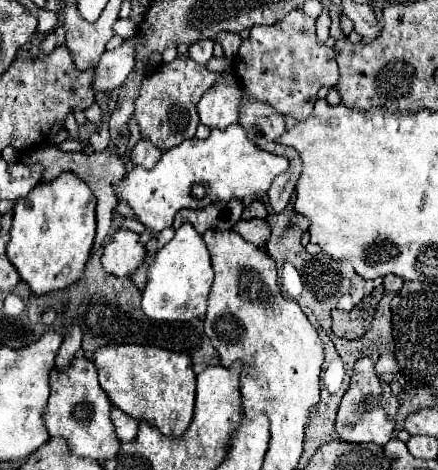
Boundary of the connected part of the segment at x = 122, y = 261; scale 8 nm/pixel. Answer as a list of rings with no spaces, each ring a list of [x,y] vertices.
[[[119,229],[111,235],[103,249],[103,269],[115,277],[131,275],[145,257],[145,247],[139,243],[139,235],[133,231]]]

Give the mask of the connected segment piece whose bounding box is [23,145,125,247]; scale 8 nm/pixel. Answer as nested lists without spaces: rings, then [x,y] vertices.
[[[47,145],[45,149],[43,147],[33,149],[23,159],[23,163],[41,165],[43,167],[41,181],[47,181],[47,183],[57,179],[61,173],[75,173],[81,181],[87,183],[87,187],[93,191],[93,195],[97,199],[97,237],[95,237],[95,247],[99,247],[103,243],[103,239],[107,237],[107,233],[109,233],[109,227],[111,227],[111,221],[113,221],[111,211],[117,205],[117,197],[113,193],[113,183],[125,175],[125,163],[123,163],[123,157],[119,155],[119,151],[117,149],[105,149],[101,153],[85,155],[83,151],[81,153],[65,153],[59,147],[55,147],[55,145]]]

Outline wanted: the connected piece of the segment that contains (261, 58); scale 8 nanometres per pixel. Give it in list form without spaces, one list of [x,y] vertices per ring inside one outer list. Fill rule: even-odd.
[[[295,9],[275,25],[257,25],[249,31],[249,39],[241,43],[233,61],[239,83],[253,99],[269,103],[281,115],[291,115],[297,121],[311,115],[321,87],[337,85],[335,53],[331,47],[317,43],[315,21]]]

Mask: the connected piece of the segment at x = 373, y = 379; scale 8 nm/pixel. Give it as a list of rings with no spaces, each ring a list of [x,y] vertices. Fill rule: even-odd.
[[[363,357],[353,367],[353,381],[351,389],[343,395],[339,411],[337,411],[337,433],[347,443],[375,443],[385,445],[393,437],[395,429],[395,413],[397,413],[397,399],[391,393],[391,387],[385,383],[379,383],[379,377],[375,373],[373,361],[369,357]],[[357,387],[363,387],[363,393],[357,393]]]

